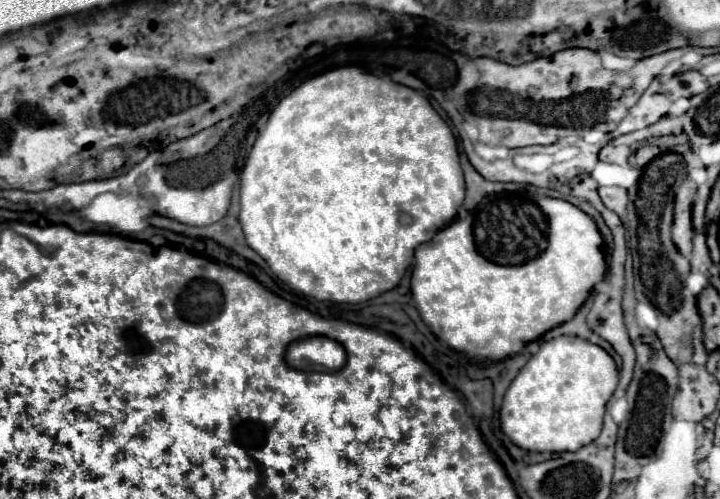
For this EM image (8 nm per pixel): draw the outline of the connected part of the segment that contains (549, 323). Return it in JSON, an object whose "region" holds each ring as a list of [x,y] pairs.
{"region":[[[497,192],[497,194],[487,194],[485,198],[481,198],[477,208],[467,212],[467,218],[457,218],[447,228],[439,230],[433,236],[433,240],[429,240],[427,244],[421,244],[415,250],[415,264],[413,264],[413,274],[411,274],[411,294],[413,294],[415,306],[423,318],[423,322],[451,350],[463,352],[469,358],[469,362],[475,362],[475,364],[479,364],[479,362],[501,362],[509,356],[521,354],[529,342],[535,342],[547,330],[571,320],[573,314],[577,312],[577,308],[589,296],[591,288],[603,278],[603,274],[605,274],[603,238],[601,238],[595,222],[585,212],[581,212],[577,206],[573,206],[565,200],[555,200],[555,198],[545,198],[545,196],[513,194],[513,192]]]}

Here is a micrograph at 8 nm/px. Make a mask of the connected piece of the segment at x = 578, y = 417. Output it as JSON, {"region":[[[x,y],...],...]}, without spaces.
{"region":[[[559,336],[547,340],[507,388],[501,404],[503,412],[499,410],[501,430],[505,436],[511,438],[515,446],[529,452],[575,452],[591,444],[599,436],[603,426],[605,404],[613,396],[617,380],[617,366],[603,348],[577,336]]]}

